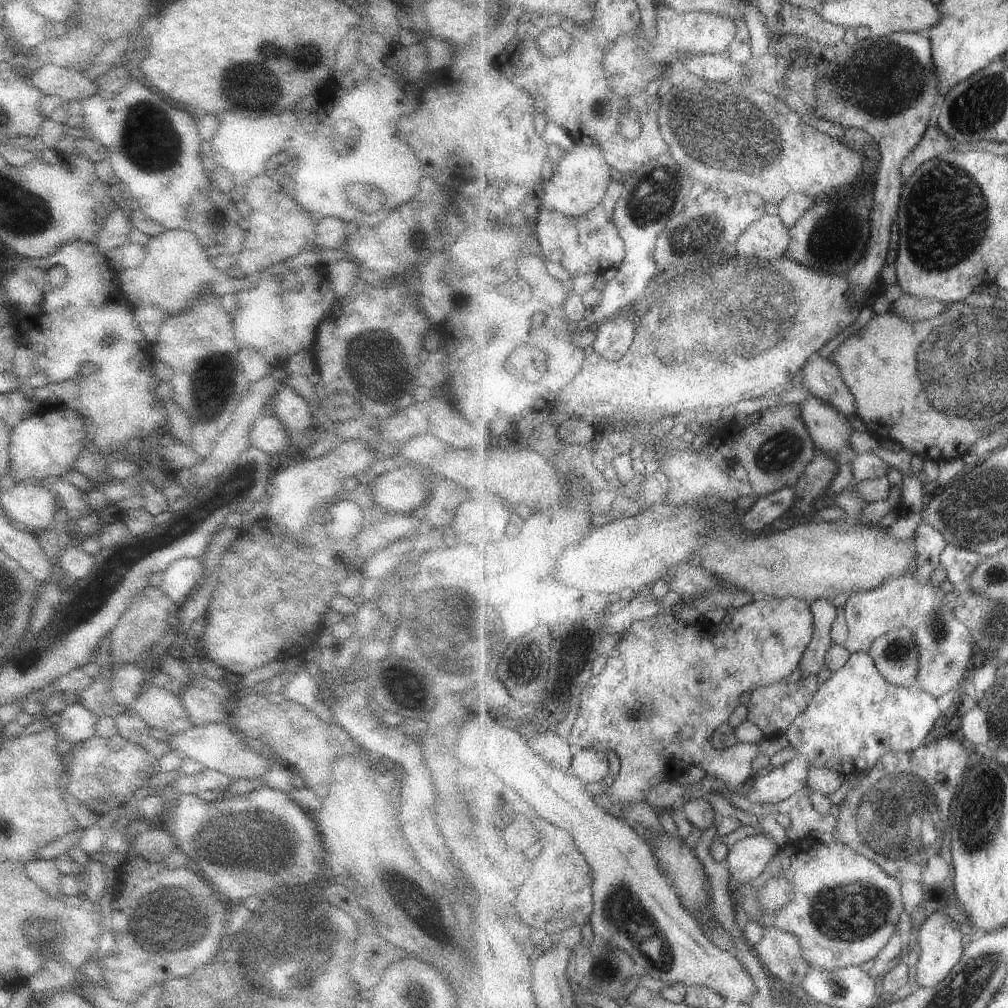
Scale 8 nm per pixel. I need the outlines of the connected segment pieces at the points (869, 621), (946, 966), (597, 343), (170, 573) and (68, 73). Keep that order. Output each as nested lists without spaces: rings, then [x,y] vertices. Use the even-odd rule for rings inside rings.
[[[913,573],[907,574],[907,578],[887,582],[887,586],[853,594],[845,604],[849,636],[844,647],[849,653],[869,651],[872,642],[885,633],[899,627],[913,629],[920,648],[920,673],[915,686],[939,699],[947,692],[960,689],[975,651],[969,627],[954,615],[953,606],[945,604],[945,596],[940,597],[937,589],[929,580],[921,584]]]
[[[937,911],[932,914],[920,928],[918,934],[919,957],[916,962],[915,983],[920,987],[932,987],[944,978],[947,978],[955,965],[963,956],[965,946],[963,946],[963,932],[959,928],[959,923],[955,922],[945,911]]]
[[[629,308],[594,325],[596,338],[590,349],[610,361],[623,358],[635,340],[637,319],[639,313]]]
[[[181,557],[171,562],[161,576],[163,592],[180,607],[204,577],[204,565],[201,560]]]
[[[54,64],[40,65],[32,70],[30,83],[42,95],[59,95],[64,103],[84,101],[98,91],[98,86],[84,72]]]

